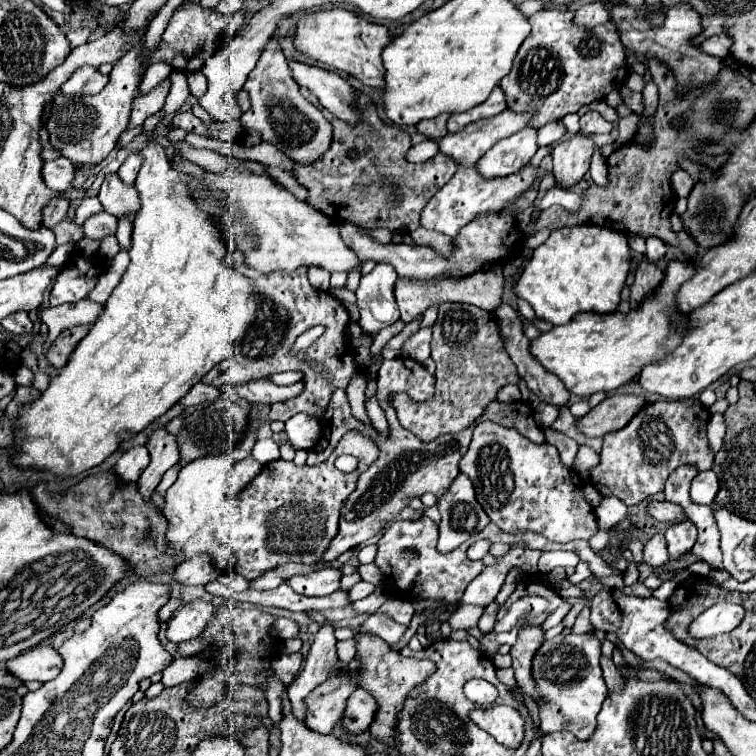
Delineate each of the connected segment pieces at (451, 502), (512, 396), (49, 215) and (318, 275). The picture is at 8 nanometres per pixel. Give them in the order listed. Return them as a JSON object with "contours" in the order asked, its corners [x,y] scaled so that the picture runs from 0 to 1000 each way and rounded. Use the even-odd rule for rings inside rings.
{"contours":[[[[614,626],[598,636],[595,647],[579,660],[577,671],[585,681],[579,716],[582,731],[595,731],[598,726],[608,724],[624,710],[624,705],[638,702],[648,692],[646,681],[630,663],[619,628]]],[[[667,509],[659,517],[659,530],[685,530],[685,528],[688,528],[685,509]]],[[[69,263],[69,269],[63,269],[63,274],[58,276],[56,298],[69,303],[71,298],[77,298],[87,290],[87,282],[90,282],[90,269],[82,263]]],[[[410,353],[407,358],[407,372],[413,374],[413,380],[418,380],[421,385],[431,385],[437,380],[437,364],[434,358],[429,358],[426,353]]]]}

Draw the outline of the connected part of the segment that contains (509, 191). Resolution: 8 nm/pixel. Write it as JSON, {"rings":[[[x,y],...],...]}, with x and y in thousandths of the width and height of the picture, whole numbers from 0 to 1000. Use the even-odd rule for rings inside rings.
{"rings":[[[701,216],[677,231],[651,234],[651,237],[640,237],[630,218],[622,218],[622,221],[606,218],[606,226],[601,229],[601,234],[561,274],[556,295],[561,303],[571,303],[571,306],[582,306],[587,311],[603,313],[614,298],[630,290],[630,284],[661,282],[677,274],[683,263],[688,263],[693,255],[698,255],[706,247],[709,231],[712,231],[712,221]]]}

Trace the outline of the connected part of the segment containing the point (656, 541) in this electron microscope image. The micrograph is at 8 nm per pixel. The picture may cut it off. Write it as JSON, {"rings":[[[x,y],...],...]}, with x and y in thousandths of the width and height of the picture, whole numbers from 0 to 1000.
{"rings":[[[865,705],[865,710],[852,721],[852,742],[870,753],[884,742],[884,729],[881,729],[881,713],[878,705]]]}

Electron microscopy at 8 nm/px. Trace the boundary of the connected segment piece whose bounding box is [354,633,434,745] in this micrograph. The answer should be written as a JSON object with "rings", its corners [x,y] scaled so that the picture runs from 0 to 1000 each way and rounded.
{"rings":[[[471,837],[468,848],[471,848],[471,874],[476,877],[476,882],[474,882],[476,888],[471,888],[474,906],[479,911],[489,914],[495,919],[495,925],[500,927],[500,940],[489,959],[489,970],[495,978],[521,985],[524,943],[529,940],[529,930],[534,927],[534,919],[540,919],[540,914],[545,909],[563,901],[563,896],[571,893],[574,882],[571,882],[571,877],[553,874],[553,872],[534,869],[534,874],[532,874],[526,861],[519,861],[508,845],[503,845],[500,840],[492,840],[492,837]]]}

